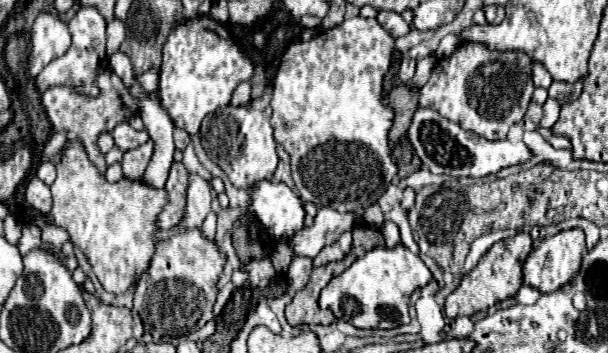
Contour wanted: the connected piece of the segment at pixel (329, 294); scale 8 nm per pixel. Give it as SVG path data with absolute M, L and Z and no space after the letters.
M402 243L394 249L376 247L356 259L342 275L334 277L320 293L320 307L330 309L338 319L360 329L394 329L410 323L408 299L414 289L424 287L432 279L424 261L410 253Z

